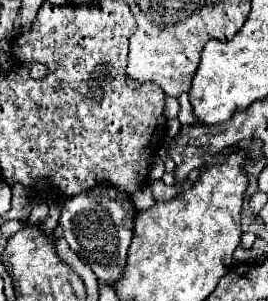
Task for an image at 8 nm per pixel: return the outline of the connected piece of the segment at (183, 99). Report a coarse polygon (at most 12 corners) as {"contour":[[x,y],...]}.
{"contour":[[188,93],[178,98],[178,120],[182,126],[195,125],[197,119]]}

